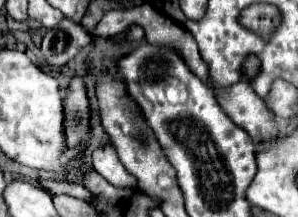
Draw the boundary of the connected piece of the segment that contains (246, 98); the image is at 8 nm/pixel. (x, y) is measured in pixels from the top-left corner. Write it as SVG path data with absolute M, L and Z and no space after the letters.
M238 81L230 85L228 89L214 89L216 101L222 107L222 111L238 125L242 127L250 137L254 137L258 143L270 141L278 135L278 127L272 121L272 113L266 107L264 99L260 99L252 87L244 81Z

